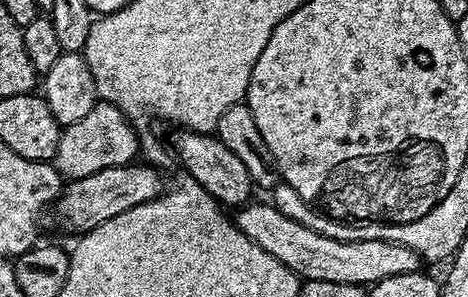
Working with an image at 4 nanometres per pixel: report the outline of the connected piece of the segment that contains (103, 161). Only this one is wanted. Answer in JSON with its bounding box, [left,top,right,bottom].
[53,102,141,182]

